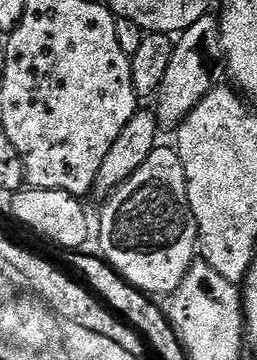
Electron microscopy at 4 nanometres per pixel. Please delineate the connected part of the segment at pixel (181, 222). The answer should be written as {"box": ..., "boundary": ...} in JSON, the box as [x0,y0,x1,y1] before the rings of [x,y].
{"box":[99,148,198,293],"boundary":[[[155,148],[102,206],[99,252],[104,260],[143,293],[174,292],[198,257],[198,234],[186,191],[186,171],[175,148]]]}

